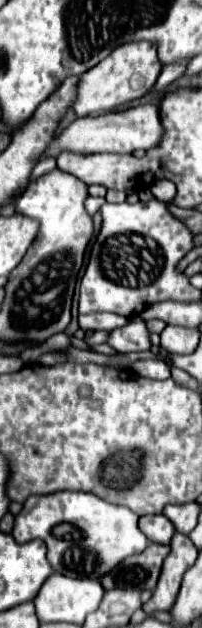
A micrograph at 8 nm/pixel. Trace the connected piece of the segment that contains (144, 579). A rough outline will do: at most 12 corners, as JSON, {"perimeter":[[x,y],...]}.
{"perimeter":[[151,543],[99,581],[105,589],[153,591],[167,545]]}

